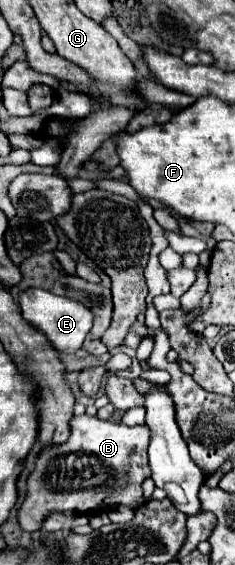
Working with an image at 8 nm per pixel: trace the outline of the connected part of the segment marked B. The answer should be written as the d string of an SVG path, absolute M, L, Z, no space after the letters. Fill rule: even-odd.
M88 415L72 417L70 425L72 425L70 439L62 445L52 445L42 449L42 453L36 459L36 469L28 477L28 495L18 511L18 523L26 531L38 531L50 513L64 513L64 511L88 513L110 505L126 505L130 509L138 509L146 503L142 495L142 483L144 479L150 477L150 465L146 455L150 443L150 429L146 425L128 427L124 423L102 421L98 417L88 417Z

